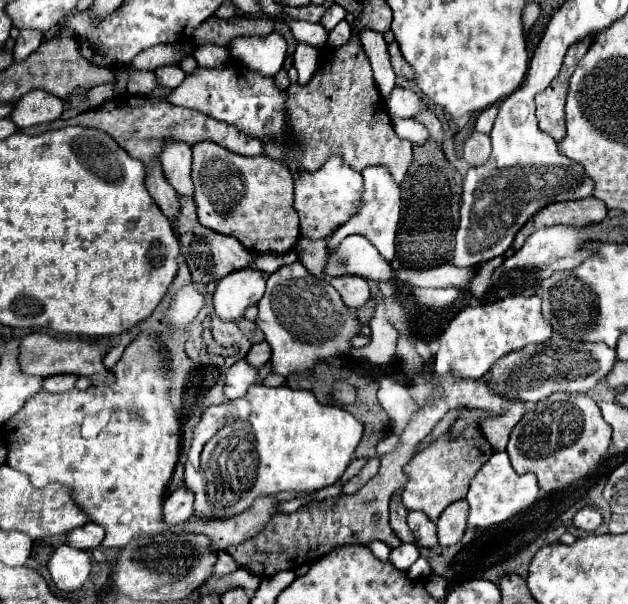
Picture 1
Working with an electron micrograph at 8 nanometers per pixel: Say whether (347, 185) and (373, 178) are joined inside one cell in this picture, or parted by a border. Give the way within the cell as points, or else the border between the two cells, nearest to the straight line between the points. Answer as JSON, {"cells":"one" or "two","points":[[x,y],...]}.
{"cells":"two","points":[[328,238],[333,231],[336,231],[342,224],[345,224],[354,216],[357,209],[360,208],[362,194],[364,193],[362,173]]}

